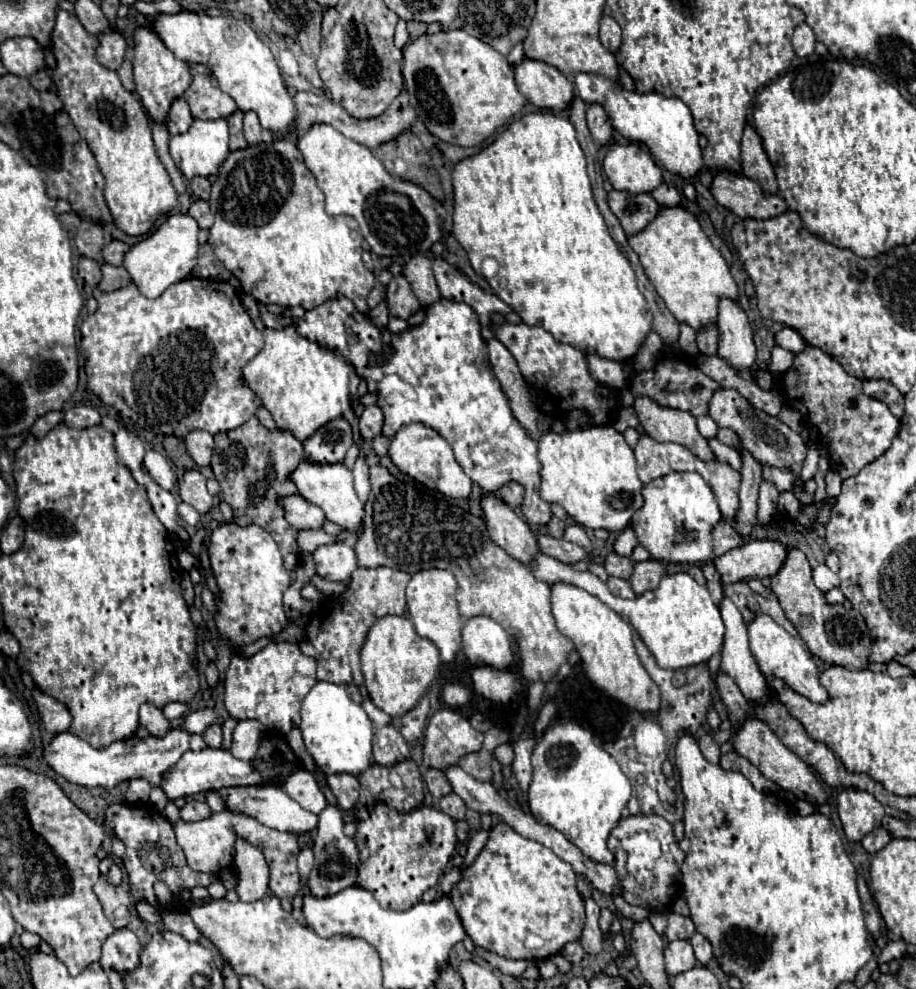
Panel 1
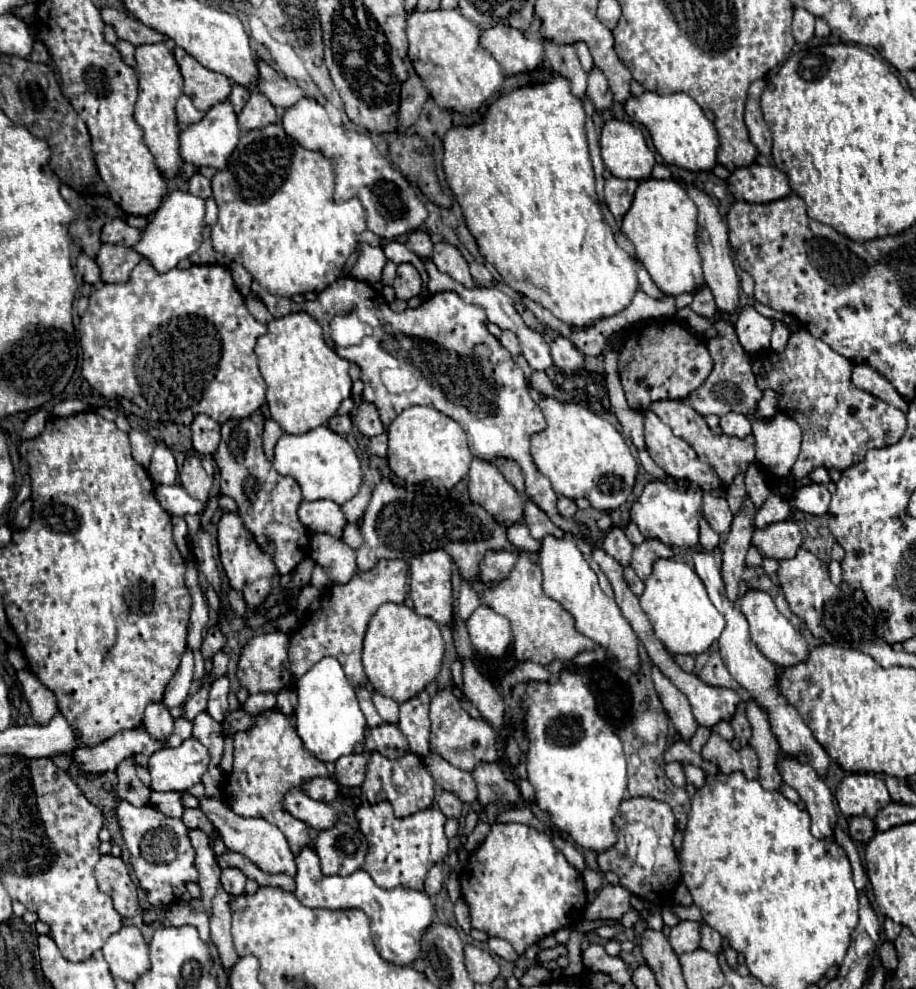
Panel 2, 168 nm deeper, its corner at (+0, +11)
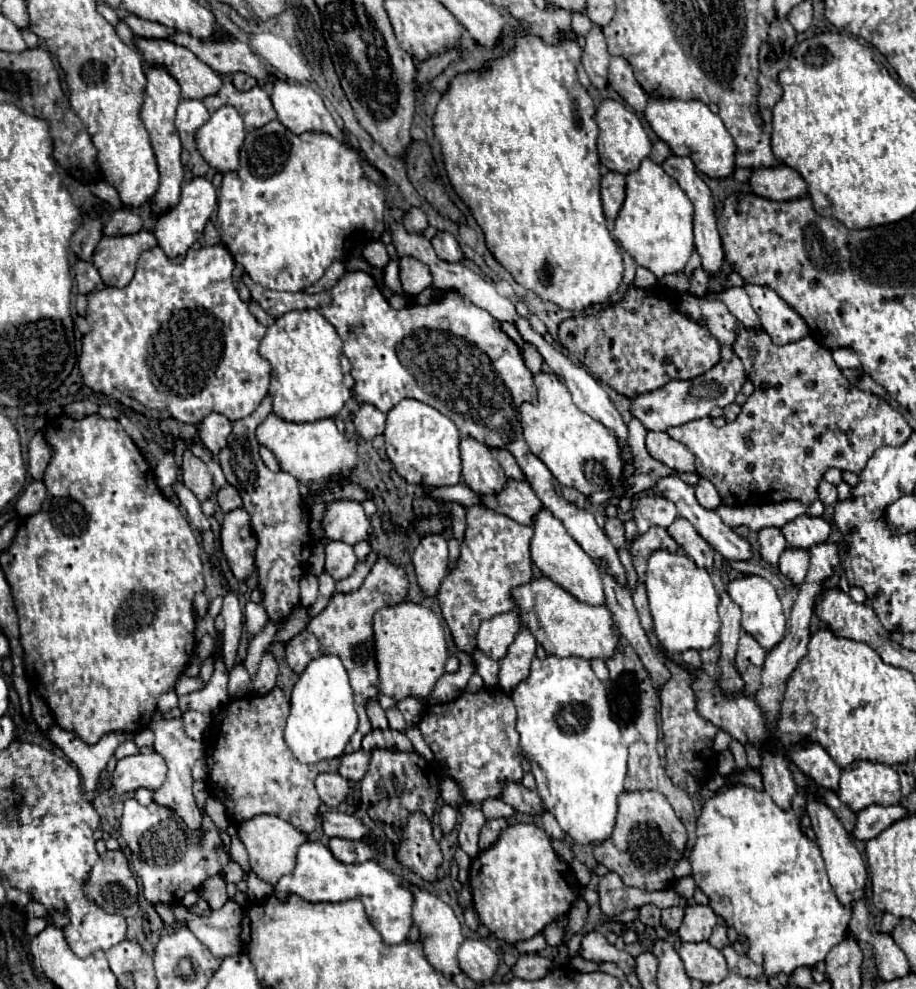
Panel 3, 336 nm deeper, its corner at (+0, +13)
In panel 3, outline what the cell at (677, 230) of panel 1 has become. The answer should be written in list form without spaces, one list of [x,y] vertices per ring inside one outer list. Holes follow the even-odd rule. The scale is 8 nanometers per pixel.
[[[645,159],[641,167],[625,175],[625,201],[615,219],[613,237],[621,247],[657,277],[679,273],[693,251],[693,205],[679,183],[657,163]]]

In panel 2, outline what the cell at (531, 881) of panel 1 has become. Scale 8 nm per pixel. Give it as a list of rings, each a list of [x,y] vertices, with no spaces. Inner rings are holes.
[[[495,823],[491,825],[489,835],[479,845],[477,851],[473,851],[471,859],[463,867],[459,875],[461,885],[461,897],[469,905],[471,911],[471,925],[473,929],[485,931],[489,937],[501,937],[513,945],[513,949],[523,955],[527,947],[537,943],[541,937],[555,933],[563,927],[573,927],[581,915],[581,891],[583,883],[575,867],[571,867],[565,859],[565,855],[553,845],[551,837],[519,823]]]

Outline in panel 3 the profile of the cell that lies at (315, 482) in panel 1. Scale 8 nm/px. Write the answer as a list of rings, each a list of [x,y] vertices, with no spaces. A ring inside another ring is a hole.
[[[269,413],[267,419],[257,427],[257,441],[265,445],[277,457],[283,471],[297,477],[299,481],[311,481],[313,495],[305,497],[307,505],[313,505],[317,491],[325,477],[349,475],[357,467],[357,447],[335,427],[333,419],[319,419],[313,423],[289,423]]]

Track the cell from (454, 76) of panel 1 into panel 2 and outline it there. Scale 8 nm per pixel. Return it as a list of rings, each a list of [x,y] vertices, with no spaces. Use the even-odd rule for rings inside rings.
[[[437,9],[437,11],[425,11],[425,13],[413,11],[407,19],[407,41],[409,41],[407,55],[409,55],[409,61],[413,63],[415,73],[419,75],[423,87],[429,91],[433,101],[445,111],[471,115],[481,107],[485,107],[489,99],[503,89],[503,83],[507,77],[505,71],[495,61],[495,57],[481,47],[481,29],[471,21],[467,21],[465,17],[461,17],[459,9],[453,9],[453,11]]]

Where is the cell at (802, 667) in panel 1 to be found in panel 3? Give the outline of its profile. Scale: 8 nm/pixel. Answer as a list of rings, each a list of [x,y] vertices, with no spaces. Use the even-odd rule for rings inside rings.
[[[745,575],[745,577],[739,577],[739,579],[733,579],[727,583],[727,593],[729,597],[739,605],[741,613],[743,613],[743,619],[741,619],[741,627],[753,635],[761,647],[765,649],[773,649],[785,635],[785,615],[783,615],[783,609],[781,609],[781,601],[775,593],[775,587],[759,577],[759,575]]]

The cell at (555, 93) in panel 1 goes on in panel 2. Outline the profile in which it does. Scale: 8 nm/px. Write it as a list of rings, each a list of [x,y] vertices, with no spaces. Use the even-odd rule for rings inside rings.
[[[497,25],[481,33],[481,45],[499,61],[507,75],[537,71],[545,63],[541,41],[527,39],[519,29]]]

